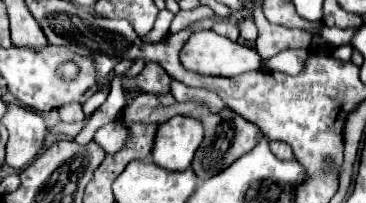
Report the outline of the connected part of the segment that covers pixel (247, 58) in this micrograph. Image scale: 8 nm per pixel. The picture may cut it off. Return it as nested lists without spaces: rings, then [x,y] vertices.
[[[194,31],[180,51],[180,63],[188,71],[202,73],[202,75],[220,75],[220,77],[234,77],[244,71],[256,71],[262,65],[260,55],[256,51],[252,51],[246,45],[234,43],[228,37],[222,37],[214,31]]]

